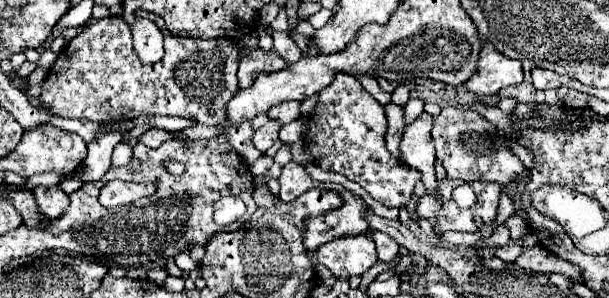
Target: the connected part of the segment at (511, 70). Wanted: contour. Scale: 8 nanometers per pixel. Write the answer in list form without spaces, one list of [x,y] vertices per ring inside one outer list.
[[[483,43],[477,71],[465,87],[477,95],[497,95],[503,87],[519,85],[523,81],[521,61],[509,59],[495,51],[491,43]]]

